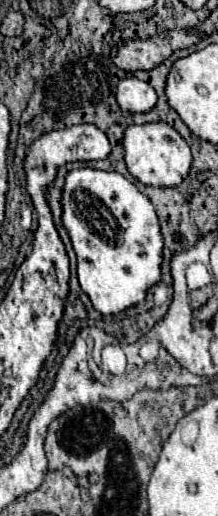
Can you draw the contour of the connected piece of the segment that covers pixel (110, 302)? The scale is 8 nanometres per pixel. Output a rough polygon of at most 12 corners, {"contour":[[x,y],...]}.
{"contour":[[72,169],[62,223],[102,315],[160,281],[150,199]]}

